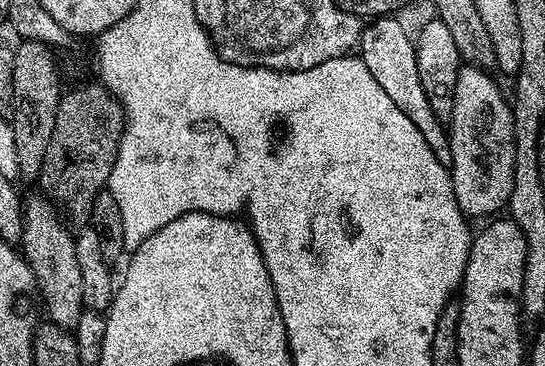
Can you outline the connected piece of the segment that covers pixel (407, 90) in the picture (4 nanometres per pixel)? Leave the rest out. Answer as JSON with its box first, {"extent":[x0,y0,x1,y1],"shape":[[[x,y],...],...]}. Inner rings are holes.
{"extent":[359,17,451,165],"shape":[[[377,17],[372,20],[373,23],[364,28],[361,32],[361,41],[359,44],[359,58],[367,65],[371,77],[379,81],[379,86],[383,88],[383,93],[415,121],[415,129],[423,133],[423,141],[431,145],[435,157],[446,165],[451,164],[451,149],[449,148],[449,132],[446,124],[435,117],[431,105],[427,105],[427,93],[423,93],[423,85],[419,81],[419,65],[415,61],[415,43],[405,32],[403,24],[397,20],[397,17]]]}

